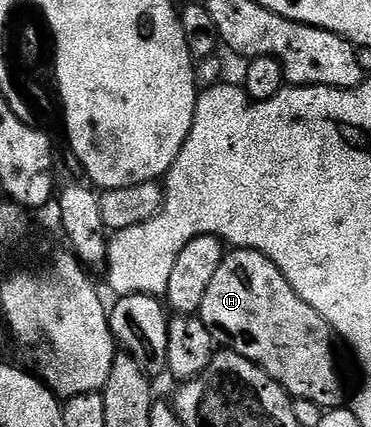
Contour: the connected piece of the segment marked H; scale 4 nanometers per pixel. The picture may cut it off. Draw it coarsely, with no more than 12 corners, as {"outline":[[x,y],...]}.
{"outline":[[260,250],[198,317],[292,398],[336,408],[334,331]]}

